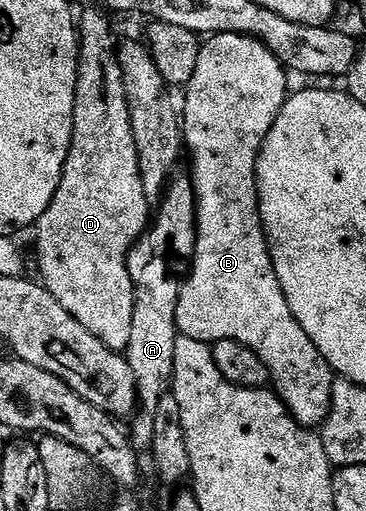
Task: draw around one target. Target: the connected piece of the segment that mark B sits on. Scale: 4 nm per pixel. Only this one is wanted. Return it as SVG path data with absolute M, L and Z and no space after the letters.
M212 35L202 43L196 73L192 73L192 81L184 88L186 111L184 107L180 115L188 159L190 155L194 162L192 182L194 198L198 200L198 240L190 275L182 285L176 321L181 334L201 343L213 345L227 339L248 345L248 349L268 365L273 390L289 409L290 416L302 427L318 429L330 415L336 376L316 349L312 337L308 337L300 321L292 317L292 309L288 309L266 244L262 215L258 211L258 154L262 152L262 143L274 118L288 98L286 75L288 71L284 64L260 40L250 35Z

